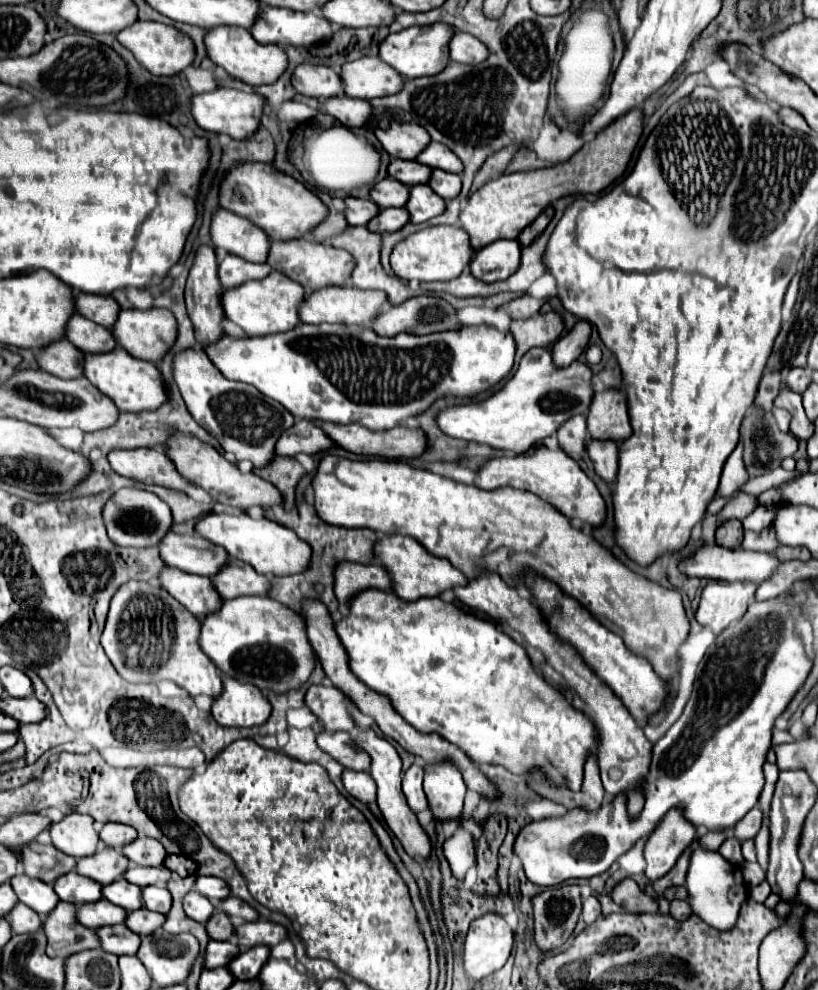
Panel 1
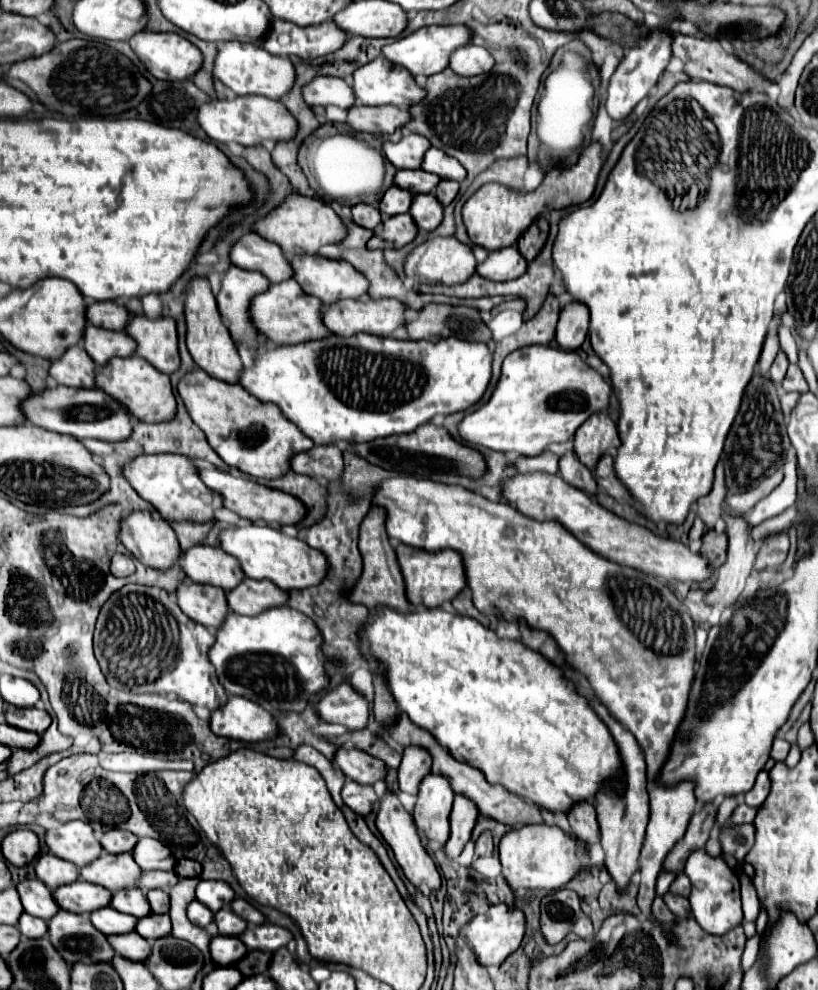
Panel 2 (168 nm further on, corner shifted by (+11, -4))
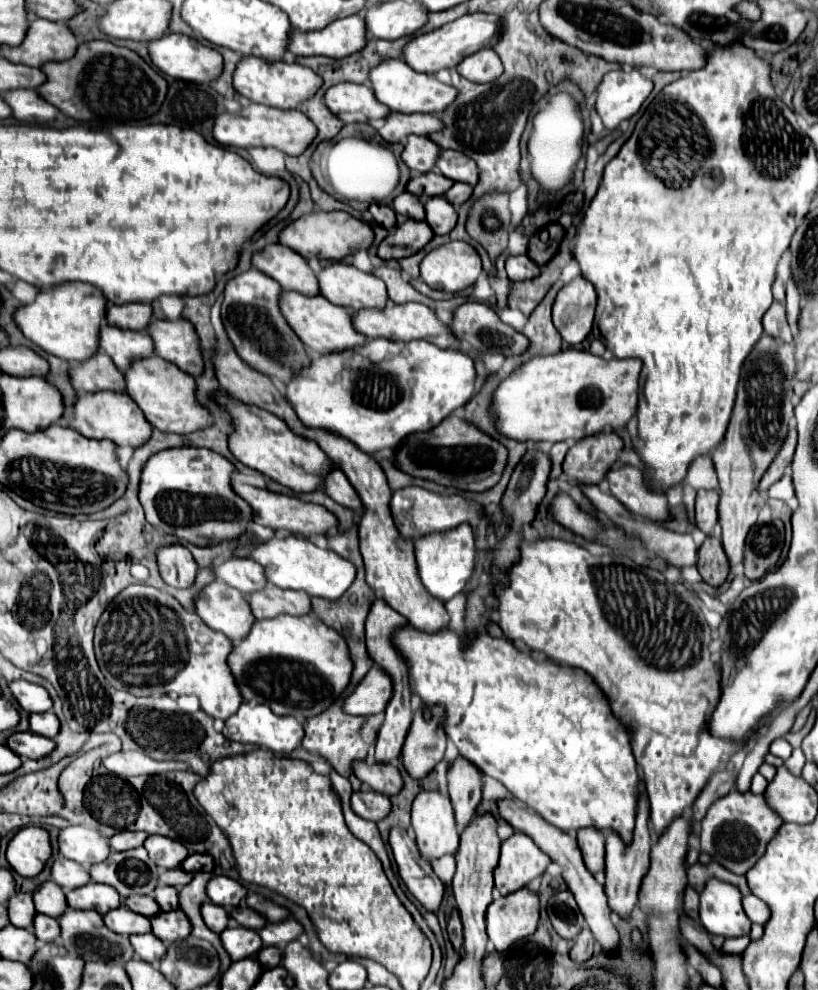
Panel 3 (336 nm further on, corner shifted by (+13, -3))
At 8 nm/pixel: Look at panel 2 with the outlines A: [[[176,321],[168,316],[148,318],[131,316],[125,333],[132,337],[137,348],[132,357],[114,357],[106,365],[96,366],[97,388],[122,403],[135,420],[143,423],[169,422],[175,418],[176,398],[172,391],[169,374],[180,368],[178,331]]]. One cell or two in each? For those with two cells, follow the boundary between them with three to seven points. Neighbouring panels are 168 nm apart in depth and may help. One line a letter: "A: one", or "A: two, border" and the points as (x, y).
A: two, border (135, 354), (142, 356), (160, 371), (168, 374)

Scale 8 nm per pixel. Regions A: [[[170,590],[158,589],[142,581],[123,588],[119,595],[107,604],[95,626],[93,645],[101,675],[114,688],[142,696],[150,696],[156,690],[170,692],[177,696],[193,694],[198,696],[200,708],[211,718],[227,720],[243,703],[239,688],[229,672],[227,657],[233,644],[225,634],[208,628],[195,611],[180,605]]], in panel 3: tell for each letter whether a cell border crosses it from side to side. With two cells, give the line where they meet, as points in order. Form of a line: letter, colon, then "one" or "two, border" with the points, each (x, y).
A: one

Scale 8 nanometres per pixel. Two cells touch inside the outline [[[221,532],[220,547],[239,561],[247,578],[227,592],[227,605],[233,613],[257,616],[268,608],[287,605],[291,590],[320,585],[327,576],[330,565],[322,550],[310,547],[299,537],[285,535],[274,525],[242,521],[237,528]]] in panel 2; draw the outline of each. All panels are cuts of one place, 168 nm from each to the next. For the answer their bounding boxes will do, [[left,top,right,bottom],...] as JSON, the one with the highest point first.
[[220,521,330,592],[227,579,289,616]]

